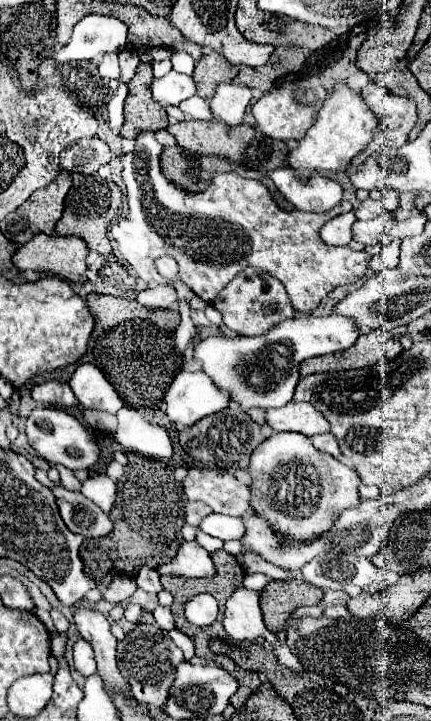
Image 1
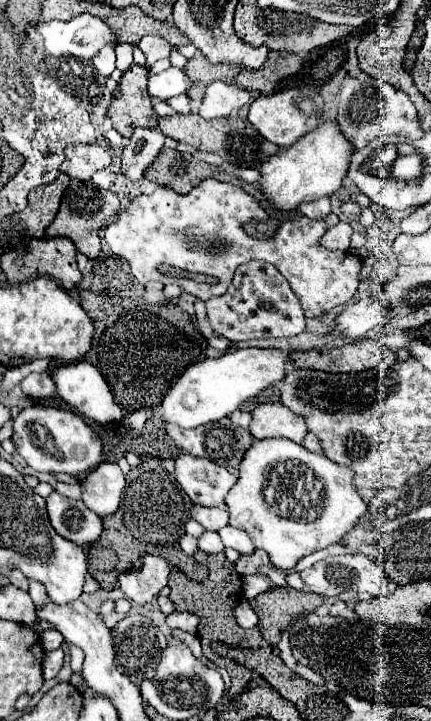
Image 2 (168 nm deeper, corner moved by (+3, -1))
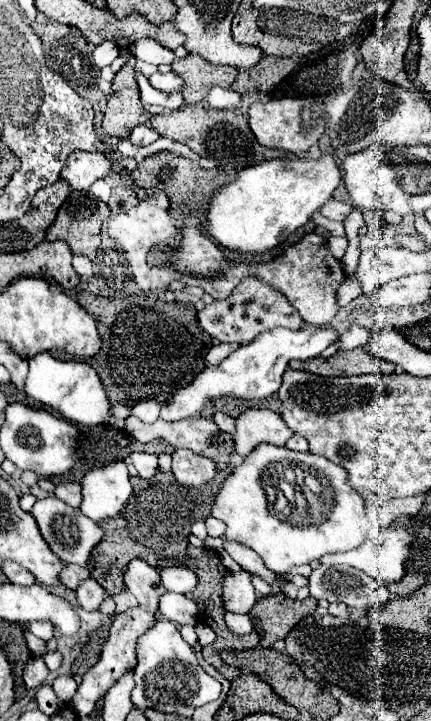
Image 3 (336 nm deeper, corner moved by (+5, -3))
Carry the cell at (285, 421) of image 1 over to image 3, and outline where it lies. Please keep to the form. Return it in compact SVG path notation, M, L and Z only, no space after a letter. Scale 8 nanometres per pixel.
M246 410L236 418L234 448L240 456L252 452L260 442L270 442L284 446L292 436L292 430L286 426L280 414L272 410Z

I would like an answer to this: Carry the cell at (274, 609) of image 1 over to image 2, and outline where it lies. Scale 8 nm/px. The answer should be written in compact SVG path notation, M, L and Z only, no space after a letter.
M272 588L250 600L252 610L260 616L260 632L272 646L278 644L292 618L312 612L322 604L322 596L298 592L294 588Z

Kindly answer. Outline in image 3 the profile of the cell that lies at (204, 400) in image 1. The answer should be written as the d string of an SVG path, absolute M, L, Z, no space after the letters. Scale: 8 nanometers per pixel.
M306 326L302 330L272 330L256 336L246 346L240 346L234 350L228 358L224 358L218 366L206 366L196 378L180 388L164 406L160 412L160 418L168 422L184 420L184 418L196 418L200 412L206 408L206 404L214 404L216 400L226 400L226 398L240 398L240 400L262 400L272 396L274 392L280 390L282 386L282 374L288 366L290 360L306 360L320 356L324 348L330 344L338 342L338 334L332 328L312 328Z

